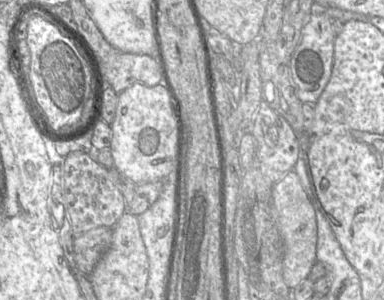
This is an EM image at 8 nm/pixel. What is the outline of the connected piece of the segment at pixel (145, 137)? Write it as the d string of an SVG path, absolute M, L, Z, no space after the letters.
M134 83L118 94L115 117L110 125L110 152L114 167L135 184L165 180L174 173L178 127L170 91L161 83L148 87Z

